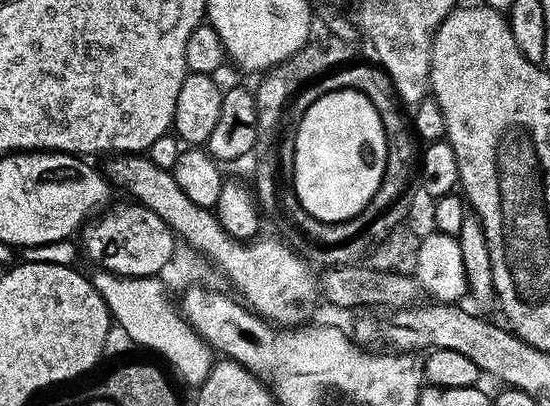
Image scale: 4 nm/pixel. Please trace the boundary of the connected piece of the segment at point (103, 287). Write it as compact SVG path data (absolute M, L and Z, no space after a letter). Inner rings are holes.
M100 270L99 276L94 276L93 282L99 288L101 297L107 303L107 308L111 311L111 318L135 343L140 343L143 347L148 347L151 351L156 351L163 359L171 362L171 367L187 383L198 385L207 379L213 366L213 351L208 344L204 343L203 336L183 318L180 308L171 304L171 299L167 296L167 291L163 288L162 278L148 277L145 275L114 275L111 271Z

